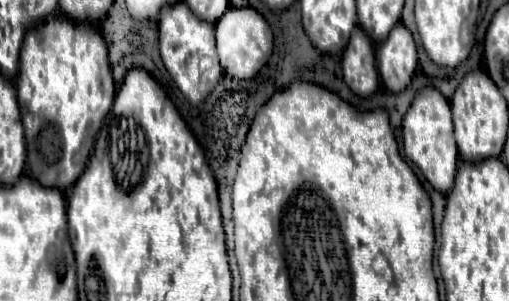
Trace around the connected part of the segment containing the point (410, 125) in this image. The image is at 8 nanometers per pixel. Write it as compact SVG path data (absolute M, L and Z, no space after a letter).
M425 86L415 94L415 100L403 118L403 150L405 156L421 168L423 176L435 190L443 194L451 190L457 172L457 146L453 138L451 106L435 86Z

